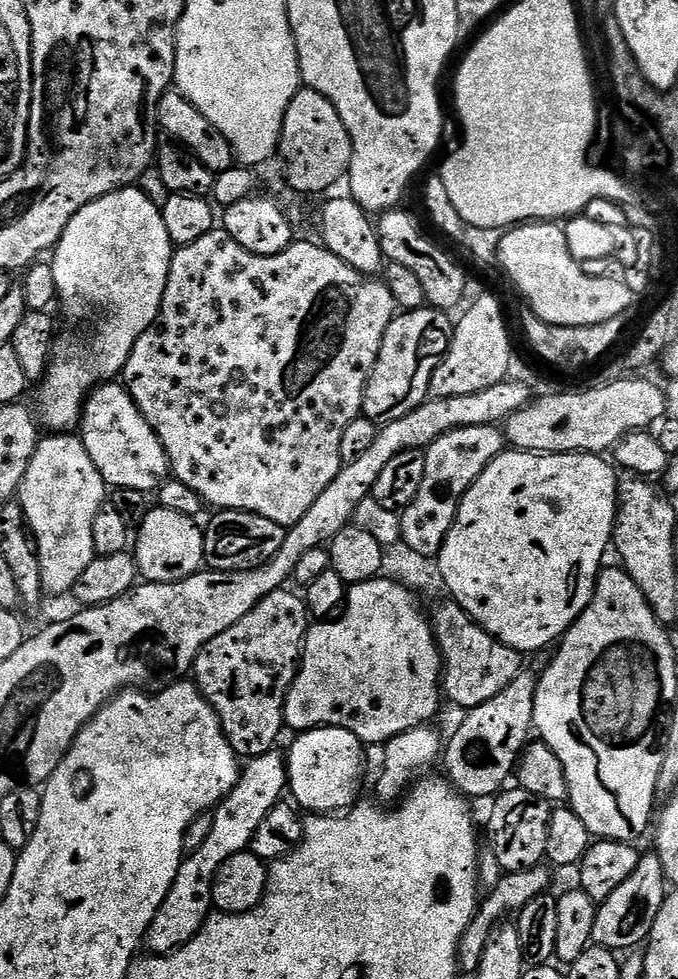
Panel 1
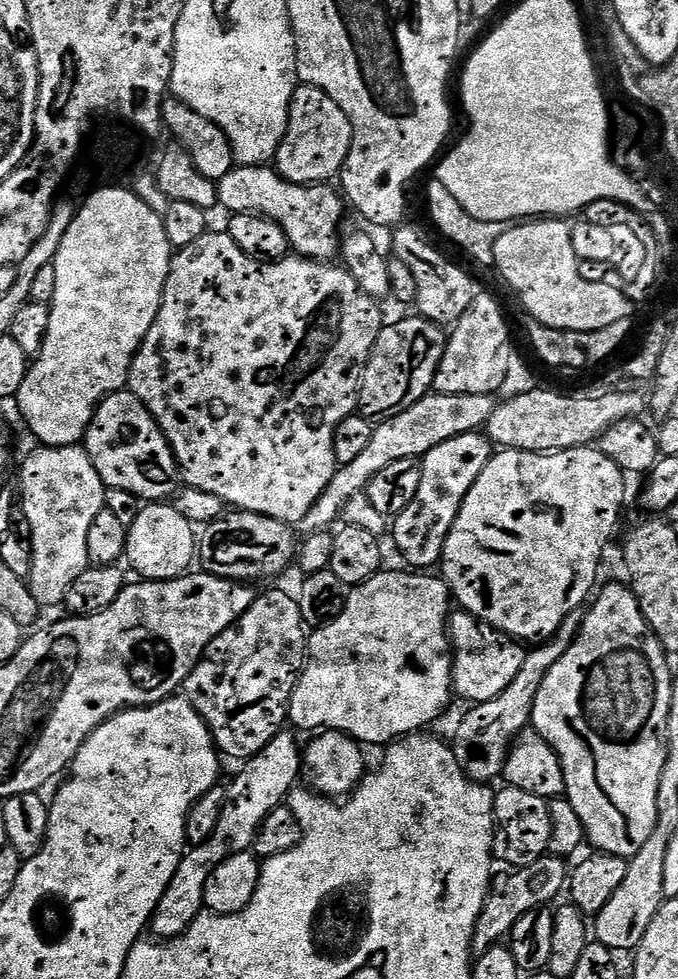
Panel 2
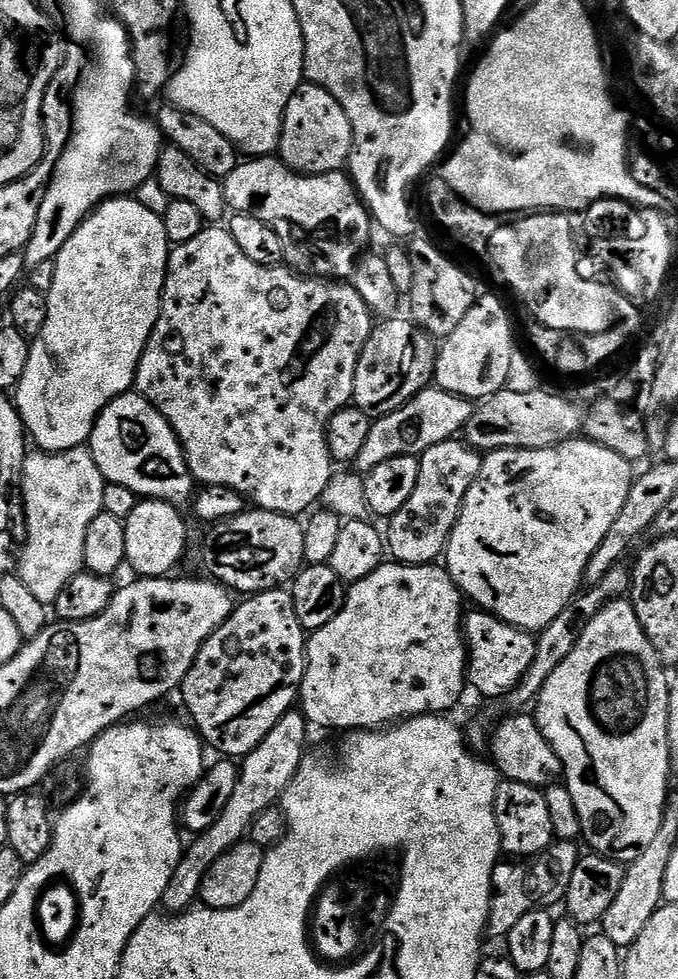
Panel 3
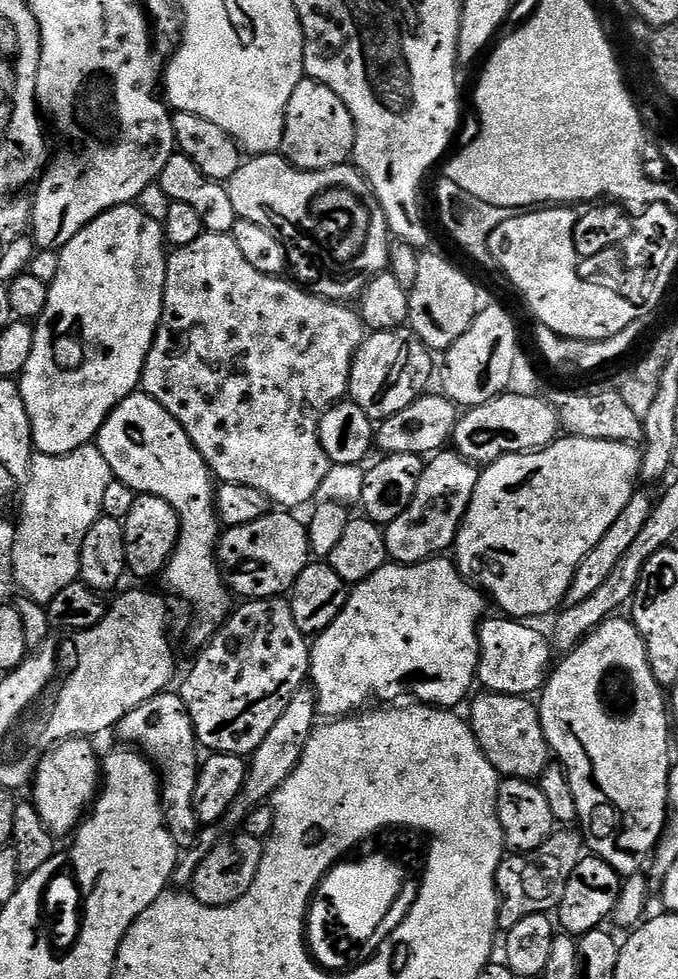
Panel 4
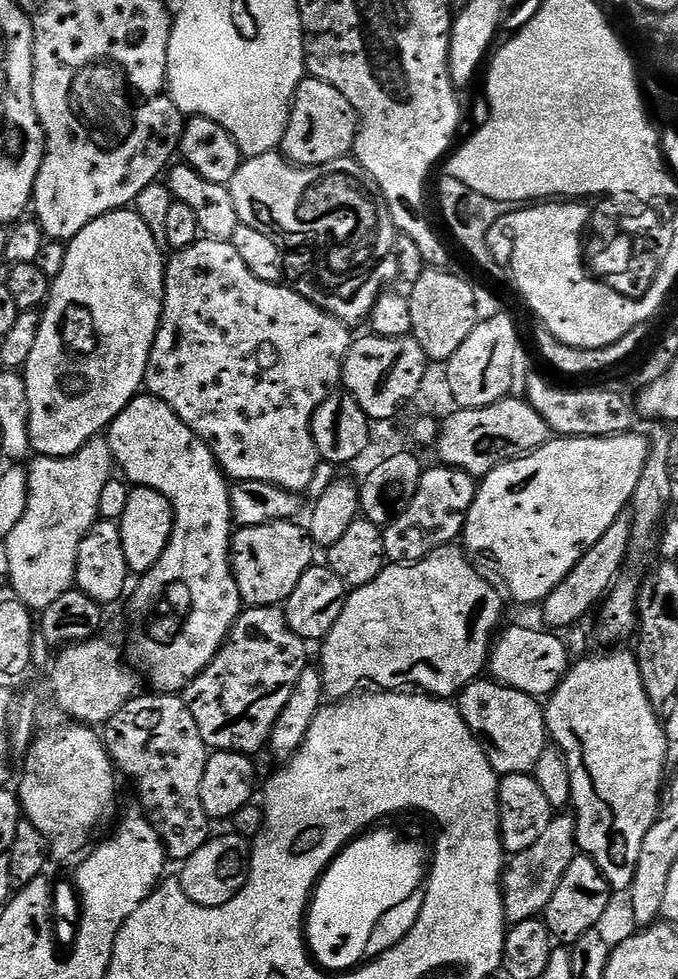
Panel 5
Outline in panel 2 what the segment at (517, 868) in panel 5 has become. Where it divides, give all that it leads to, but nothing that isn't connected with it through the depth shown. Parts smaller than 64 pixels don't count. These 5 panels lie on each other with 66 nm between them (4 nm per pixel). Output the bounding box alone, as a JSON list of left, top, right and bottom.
[472,854,570,957]

